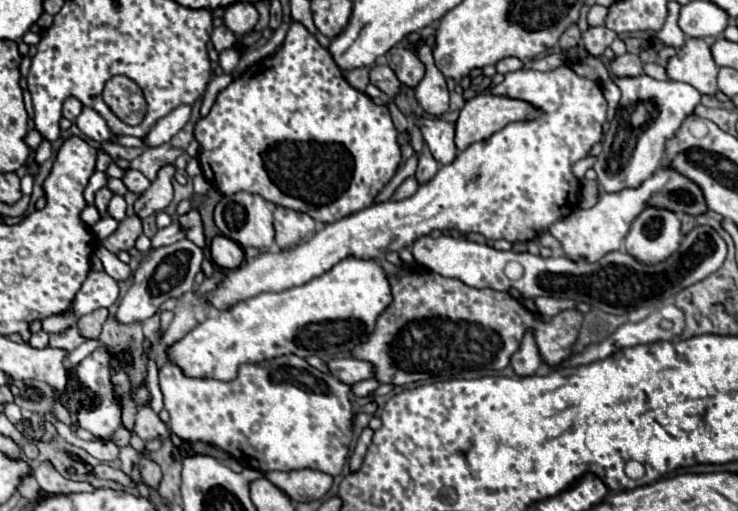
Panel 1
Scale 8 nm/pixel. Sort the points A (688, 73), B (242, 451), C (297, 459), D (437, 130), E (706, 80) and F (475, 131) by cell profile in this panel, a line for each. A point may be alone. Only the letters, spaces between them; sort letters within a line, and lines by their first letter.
A E
B C
D
F

